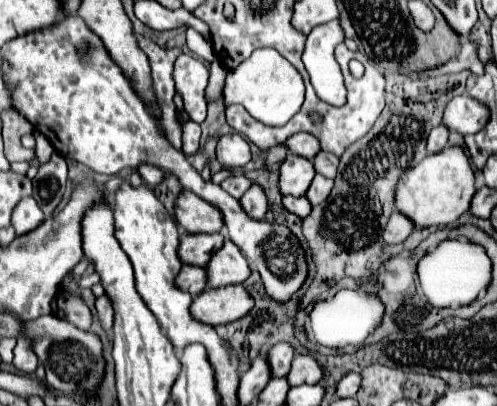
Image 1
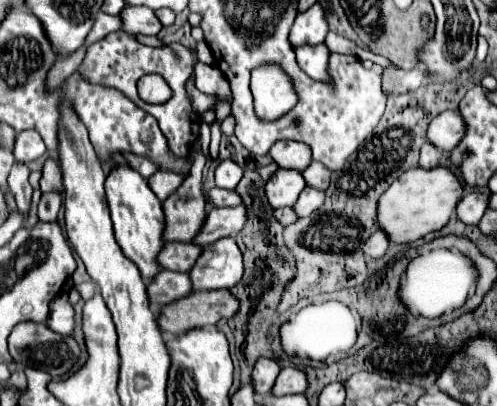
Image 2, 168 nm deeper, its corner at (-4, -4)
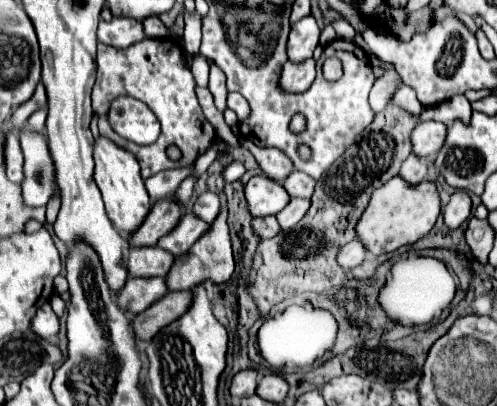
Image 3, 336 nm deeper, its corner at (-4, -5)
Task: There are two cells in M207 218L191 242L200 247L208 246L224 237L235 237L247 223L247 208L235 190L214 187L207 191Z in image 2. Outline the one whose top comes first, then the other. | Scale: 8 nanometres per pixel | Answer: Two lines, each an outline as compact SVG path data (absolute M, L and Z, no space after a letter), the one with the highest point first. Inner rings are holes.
M214 187L207 191L208 205L213 208L236 207L242 204L241 195L235 190Z
M244 204L236 207L208 207L203 227L196 232L191 242L200 247L208 246L224 237L235 237L247 223L247 208Z

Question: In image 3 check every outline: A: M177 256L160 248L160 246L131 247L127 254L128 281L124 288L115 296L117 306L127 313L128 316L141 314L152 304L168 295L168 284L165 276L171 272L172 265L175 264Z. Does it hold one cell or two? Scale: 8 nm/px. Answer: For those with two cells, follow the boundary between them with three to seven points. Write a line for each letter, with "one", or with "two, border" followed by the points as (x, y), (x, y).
A: two, border (129, 277), (147, 277), (164, 277)

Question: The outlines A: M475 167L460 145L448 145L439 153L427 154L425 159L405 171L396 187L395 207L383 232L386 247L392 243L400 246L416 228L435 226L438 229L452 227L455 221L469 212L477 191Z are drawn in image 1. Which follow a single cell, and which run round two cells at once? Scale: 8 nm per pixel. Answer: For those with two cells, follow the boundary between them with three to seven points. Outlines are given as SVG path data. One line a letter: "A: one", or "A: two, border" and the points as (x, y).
A: two, border (396, 210), (405, 214), (416, 227)

